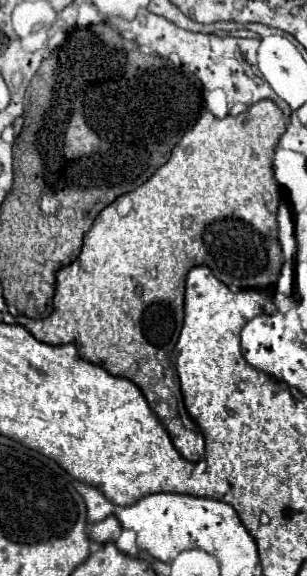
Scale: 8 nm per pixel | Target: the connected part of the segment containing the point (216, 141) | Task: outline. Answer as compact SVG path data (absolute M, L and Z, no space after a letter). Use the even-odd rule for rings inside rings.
M268 99L250 105L246 115L236 117L228 115L224 119L216 119L206 111L172 149L172 157L166 165L162 165L136 191L121 195L98 213L92 229L84 235L78 259L62 267L56 275L52 315L46 319L18 317L18 323L38 341L48 345L74 343L84 361L100 365L112 375L134 381L166 427L176 451L188 461L204 459L204 437L184 407L180 379L174 365L168 365L170 361L164 359L182 329L184 281L188 271L196 265L208 265L226 285L246 289L262 289L278 281L284 257L278 243L276 213L280 197L272 171L272 157L284 131L286 117L280 107ZM136 285L142 285L142 295L134 293Z

